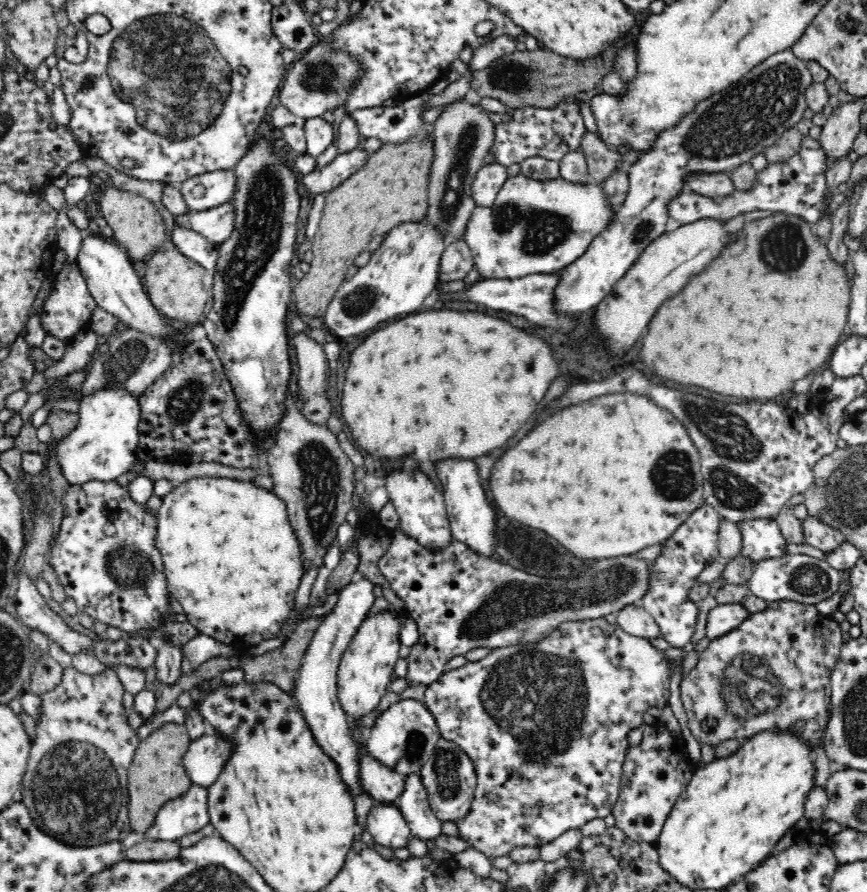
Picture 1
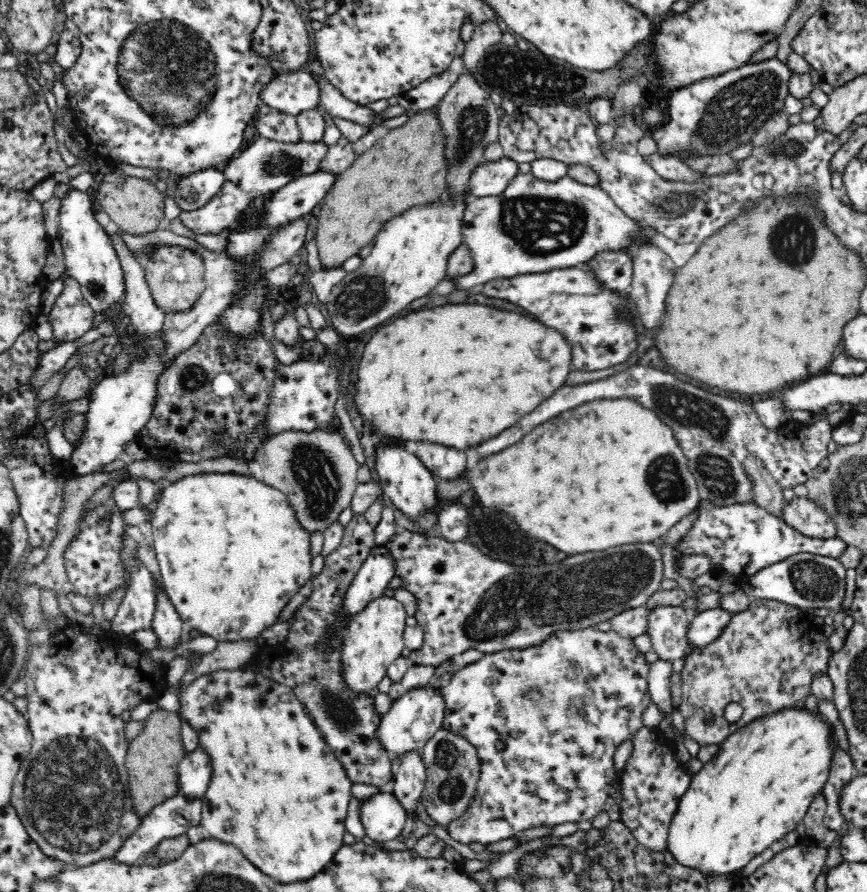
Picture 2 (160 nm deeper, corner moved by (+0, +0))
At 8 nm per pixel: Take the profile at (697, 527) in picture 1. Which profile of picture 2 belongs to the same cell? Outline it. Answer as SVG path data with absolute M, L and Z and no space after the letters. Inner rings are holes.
M663 606L649 612L647 635L659 660L673 663L684 658L690 617L680 606Z

